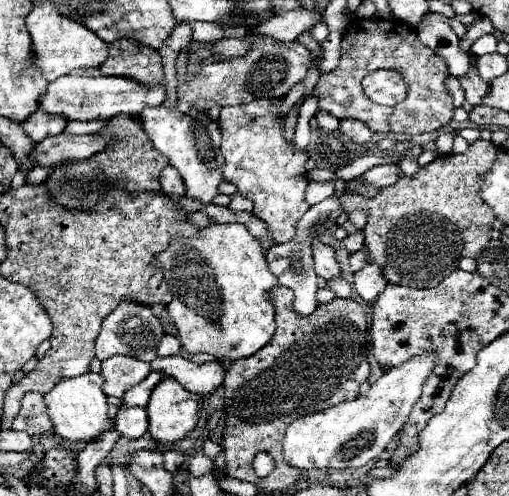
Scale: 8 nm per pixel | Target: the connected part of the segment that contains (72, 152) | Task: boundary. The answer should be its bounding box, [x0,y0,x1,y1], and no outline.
[31,133,111,165]

